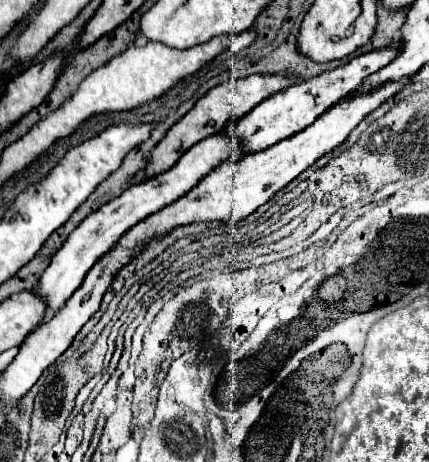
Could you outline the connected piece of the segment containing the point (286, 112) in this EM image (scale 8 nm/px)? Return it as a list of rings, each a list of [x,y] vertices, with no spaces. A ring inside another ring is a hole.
[[[389,44],[385,48],[355,56],[339,68],[327,70],[319,76],[313,76],[299,84],[293,84],[293,86],[273,94],[273,98],[263,100],[261,106],[255,106],[249,114],[245,114],[245,118],[241,118],[241,122],[237,122],[237,126],[227,126],[225,132],[233,134],[233,138],[241,138],[241,142],[245,142],[245,154],[269,148],[269,146],[277,144],[279,140],[289,138],[289,136],[301,132],[303,128],[307,128],[309,124],[313,124],[325,110],[329,110],[333,104],[337,104],[347,94],[357,90],[367,76],[375,74],[377,70],[381,70],[383,66],[393,62],[397,58],[397,54],[401,54],[401,44]]]

